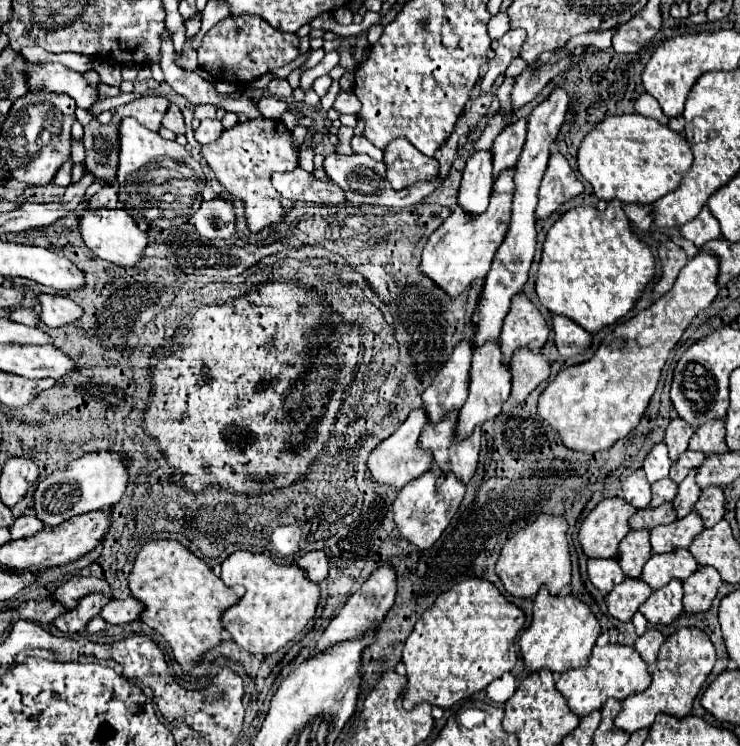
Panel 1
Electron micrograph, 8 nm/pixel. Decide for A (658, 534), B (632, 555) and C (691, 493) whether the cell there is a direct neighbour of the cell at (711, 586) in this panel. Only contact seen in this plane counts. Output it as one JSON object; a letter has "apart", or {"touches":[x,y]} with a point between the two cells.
{"A":"apart","B":"apart","C":"apart"}

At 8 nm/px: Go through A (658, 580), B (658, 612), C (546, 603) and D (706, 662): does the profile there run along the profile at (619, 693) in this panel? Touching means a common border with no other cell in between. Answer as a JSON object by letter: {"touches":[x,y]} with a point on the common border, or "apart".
{"A":"apart","B":"apart","C":{"touches":[578,667]},"D":{"touches":[640,691]}}

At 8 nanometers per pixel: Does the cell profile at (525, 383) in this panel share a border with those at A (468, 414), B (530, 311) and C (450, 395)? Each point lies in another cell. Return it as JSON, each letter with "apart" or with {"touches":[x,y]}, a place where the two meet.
{"A":{"touches":[511,386]},"B":{"touches":[521,348]},"C":"apart"}

